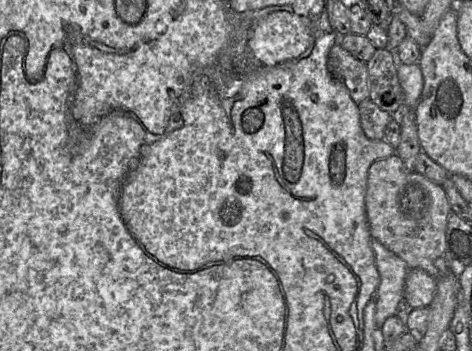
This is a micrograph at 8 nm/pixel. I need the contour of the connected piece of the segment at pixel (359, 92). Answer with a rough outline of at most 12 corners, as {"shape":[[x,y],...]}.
{"shape":[[338,41],[327,67],[357,105],[370,98],[367,62]]}

